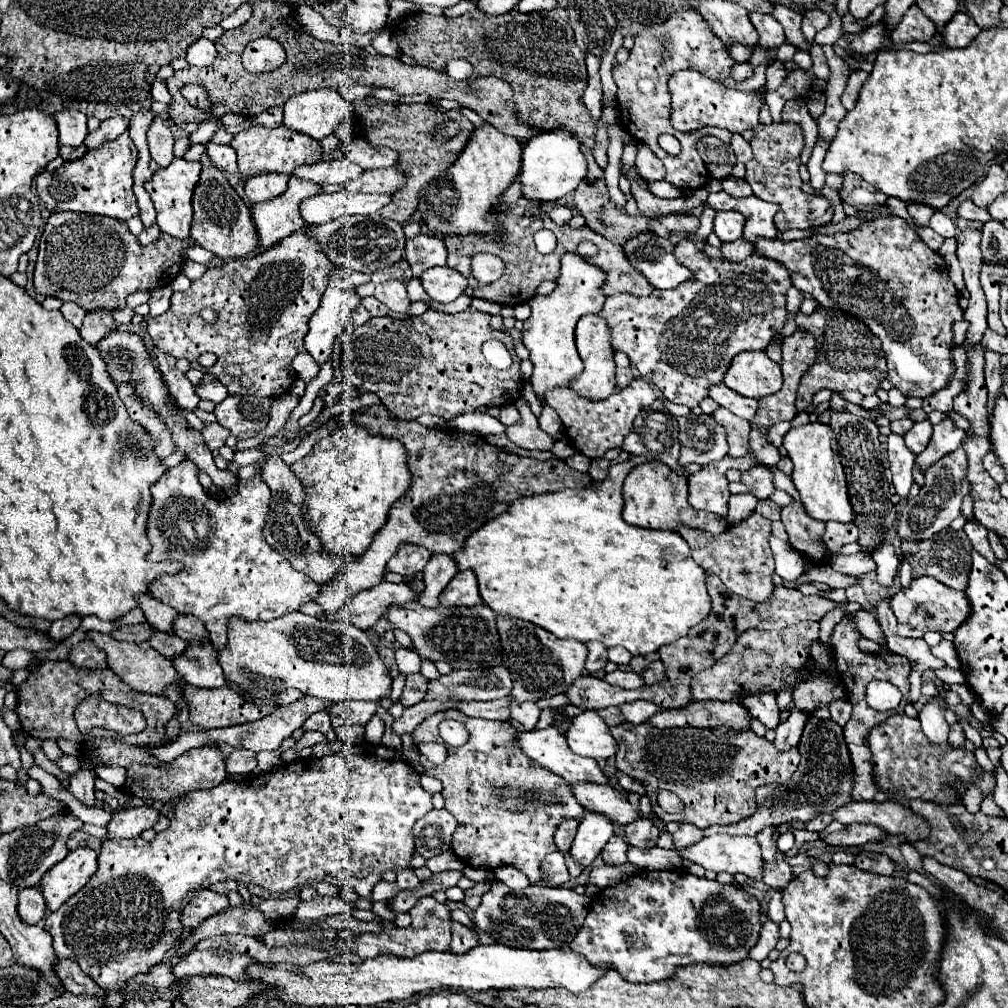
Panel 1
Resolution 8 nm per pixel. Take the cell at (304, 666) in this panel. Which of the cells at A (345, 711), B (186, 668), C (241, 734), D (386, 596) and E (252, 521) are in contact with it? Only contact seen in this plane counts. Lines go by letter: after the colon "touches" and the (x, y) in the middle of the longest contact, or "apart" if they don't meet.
A: touches (353, 700)
B: touches (220, 668)
C: touches (318, 697)
D: touches (344, 620)
E: touches (251, 620)

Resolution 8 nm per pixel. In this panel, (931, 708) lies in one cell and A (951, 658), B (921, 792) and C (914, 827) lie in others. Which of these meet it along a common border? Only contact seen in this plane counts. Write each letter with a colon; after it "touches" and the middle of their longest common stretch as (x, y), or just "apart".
A: apart
B: touches (926, 735)
C: apart

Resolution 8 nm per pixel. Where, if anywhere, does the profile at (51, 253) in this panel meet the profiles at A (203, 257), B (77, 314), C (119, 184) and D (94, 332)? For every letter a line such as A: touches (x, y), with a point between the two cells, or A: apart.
A: touches (186, 251)
B: touches (76, 304)
C: touches (91, 213)
D: touches (99, 309)

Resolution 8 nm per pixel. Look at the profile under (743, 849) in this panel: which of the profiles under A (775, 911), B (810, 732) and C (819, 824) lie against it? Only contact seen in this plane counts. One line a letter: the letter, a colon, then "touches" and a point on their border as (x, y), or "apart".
A: apart
B: touches (728, 834)
C: apart

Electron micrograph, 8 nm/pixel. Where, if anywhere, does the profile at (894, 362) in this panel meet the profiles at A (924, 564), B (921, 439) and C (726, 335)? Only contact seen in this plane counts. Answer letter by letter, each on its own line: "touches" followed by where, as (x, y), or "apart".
A: apart
B: apart
C: touches (778, 262)

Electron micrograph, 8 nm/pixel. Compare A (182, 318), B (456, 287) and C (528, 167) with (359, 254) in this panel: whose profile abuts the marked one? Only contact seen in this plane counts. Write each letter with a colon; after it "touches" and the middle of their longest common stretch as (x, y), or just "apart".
A: touches (322, 247)
B: apart
C: apart

